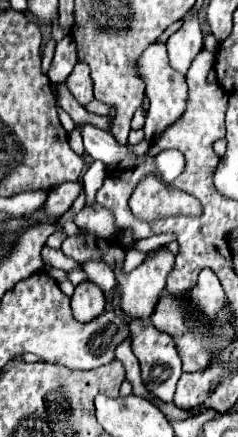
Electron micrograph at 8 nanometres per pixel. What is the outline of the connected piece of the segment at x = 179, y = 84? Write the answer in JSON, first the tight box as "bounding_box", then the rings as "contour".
{"bounding_box":[140,42,188,144],"contour":[[[160,42],[150,44],[144,50],[144,54],[140,56],[140,74],[142,74],[142,80],[146,82],[146,96],[150,100],[150,110],[146,116],[144,134],[146,134],[146,140],[150,144],[154,144],[154,140],[158,140],[158,136],[166,130],[166,126],[174,124],[174,120],[178,120],[178,116],[182,116],[182,112],[186,110],[188,84],[186,84],[184,74],[180,74],[168,66],[166,45]]]}

